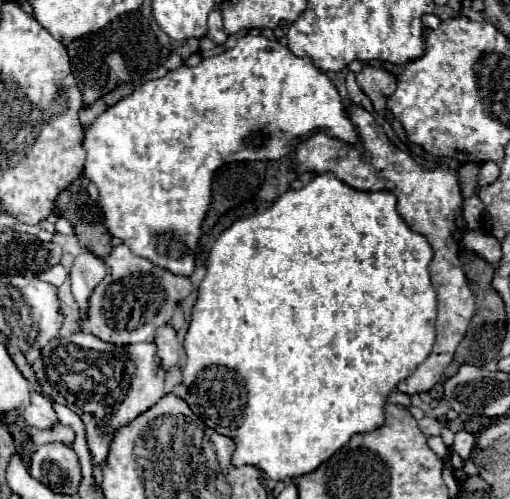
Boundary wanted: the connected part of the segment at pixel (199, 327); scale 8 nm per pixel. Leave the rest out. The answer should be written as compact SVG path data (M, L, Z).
M315 175L297 191L285 191L269 209L243 219L237 219L213 243L207 259L207 273L199 285L197 303L185 335L187 363L183 367L183 385L189 389L185 401L203 423L237 443L233 465L253 465L267 473L269 479L287 481L305 473L313 473L321 463L329 461L335 451L347 445L355 433L369 433L383 425L383 407L387 395L397 383L409 377L421 365L435 343L437 299L429 277L429 263L433 259L427 239L411 231L397 211L397 197L391 191L355 191L341 183L335 175Z

